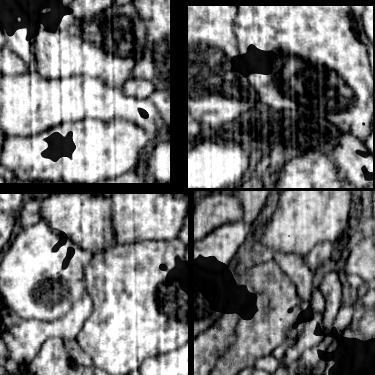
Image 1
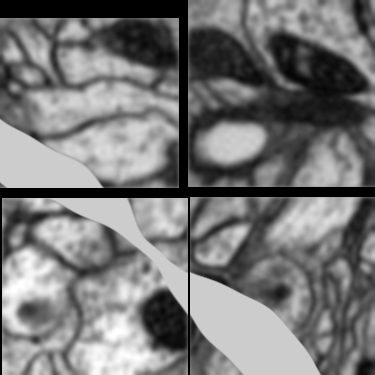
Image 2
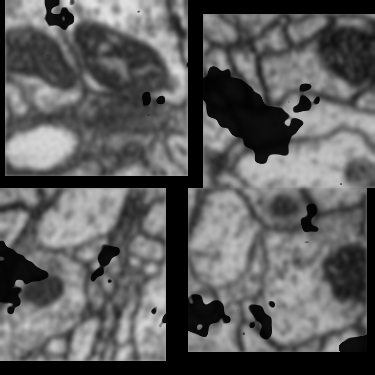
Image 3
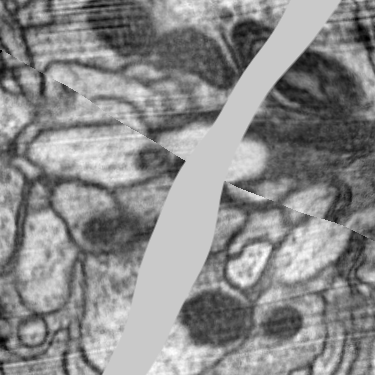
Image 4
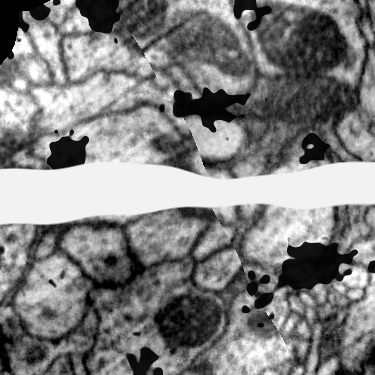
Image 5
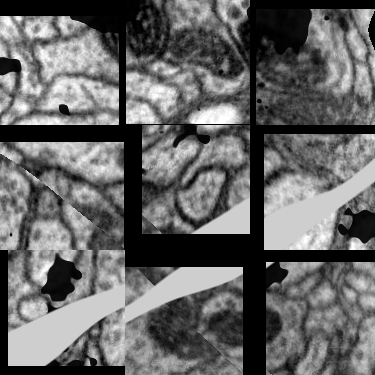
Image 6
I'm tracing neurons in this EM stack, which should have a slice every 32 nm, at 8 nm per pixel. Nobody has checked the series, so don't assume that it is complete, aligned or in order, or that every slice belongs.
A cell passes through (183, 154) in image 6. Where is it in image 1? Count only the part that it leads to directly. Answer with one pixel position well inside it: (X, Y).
(146, 214)

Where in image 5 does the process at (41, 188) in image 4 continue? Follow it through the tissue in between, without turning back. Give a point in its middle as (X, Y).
(49, 245)

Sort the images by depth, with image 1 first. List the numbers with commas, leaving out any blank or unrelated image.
1, 2, 5, 3, 4, 6

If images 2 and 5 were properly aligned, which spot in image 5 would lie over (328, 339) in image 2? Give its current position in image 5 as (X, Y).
(304, 345)

